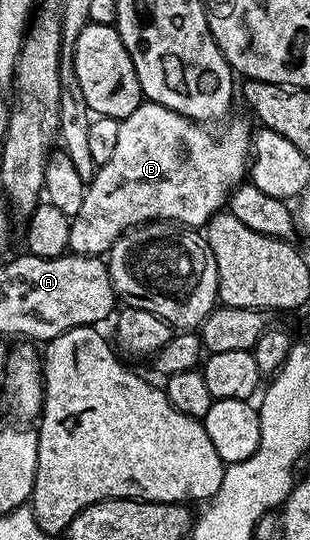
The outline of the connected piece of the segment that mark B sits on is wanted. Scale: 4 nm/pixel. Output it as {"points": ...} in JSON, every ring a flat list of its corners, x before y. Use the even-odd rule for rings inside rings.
{"points":[[145,101,138,109,131,111,131,115,127,115,121,121,119,139,115,142,115,152,112,153,111,159,107,159,105,165,98,168,93,180,88,182,83,207,79,207,77,214,70,220,69,249,79,257,101,257,108,254,110,247,116,243,121,234,133,228,134,225,140,225,147,221,171,221,178,225,188,225,190,227,208,226,209,220,226,208,230,192,242,184,247,177,247,158,251,153,251,128,249,129,249,125,245,121,232,121,228,122,230,125,222,133,212,133,209,130,212,128,208,124,192,121,191,118,179,115,162,105,157,105,154,101]]}

